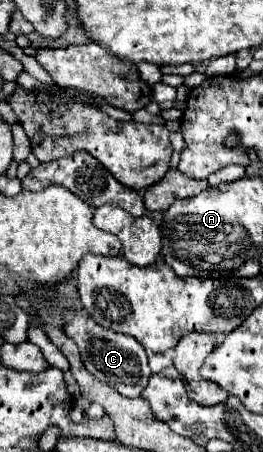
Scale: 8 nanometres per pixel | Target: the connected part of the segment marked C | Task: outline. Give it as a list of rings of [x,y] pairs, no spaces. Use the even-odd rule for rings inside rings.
[[[67,310],[65,312],[65,334],[79,346],[81,358],[87,366],[87,370],[99,378],[101,382],[107,382],[123,396],[139,396],[143,388],[147,386],[147,380],[151,376],[145,348],[135,342],[135,338],[119,334],[115,330],[103,328],[97,322],[93,322],[91,316],[79,310]]]

